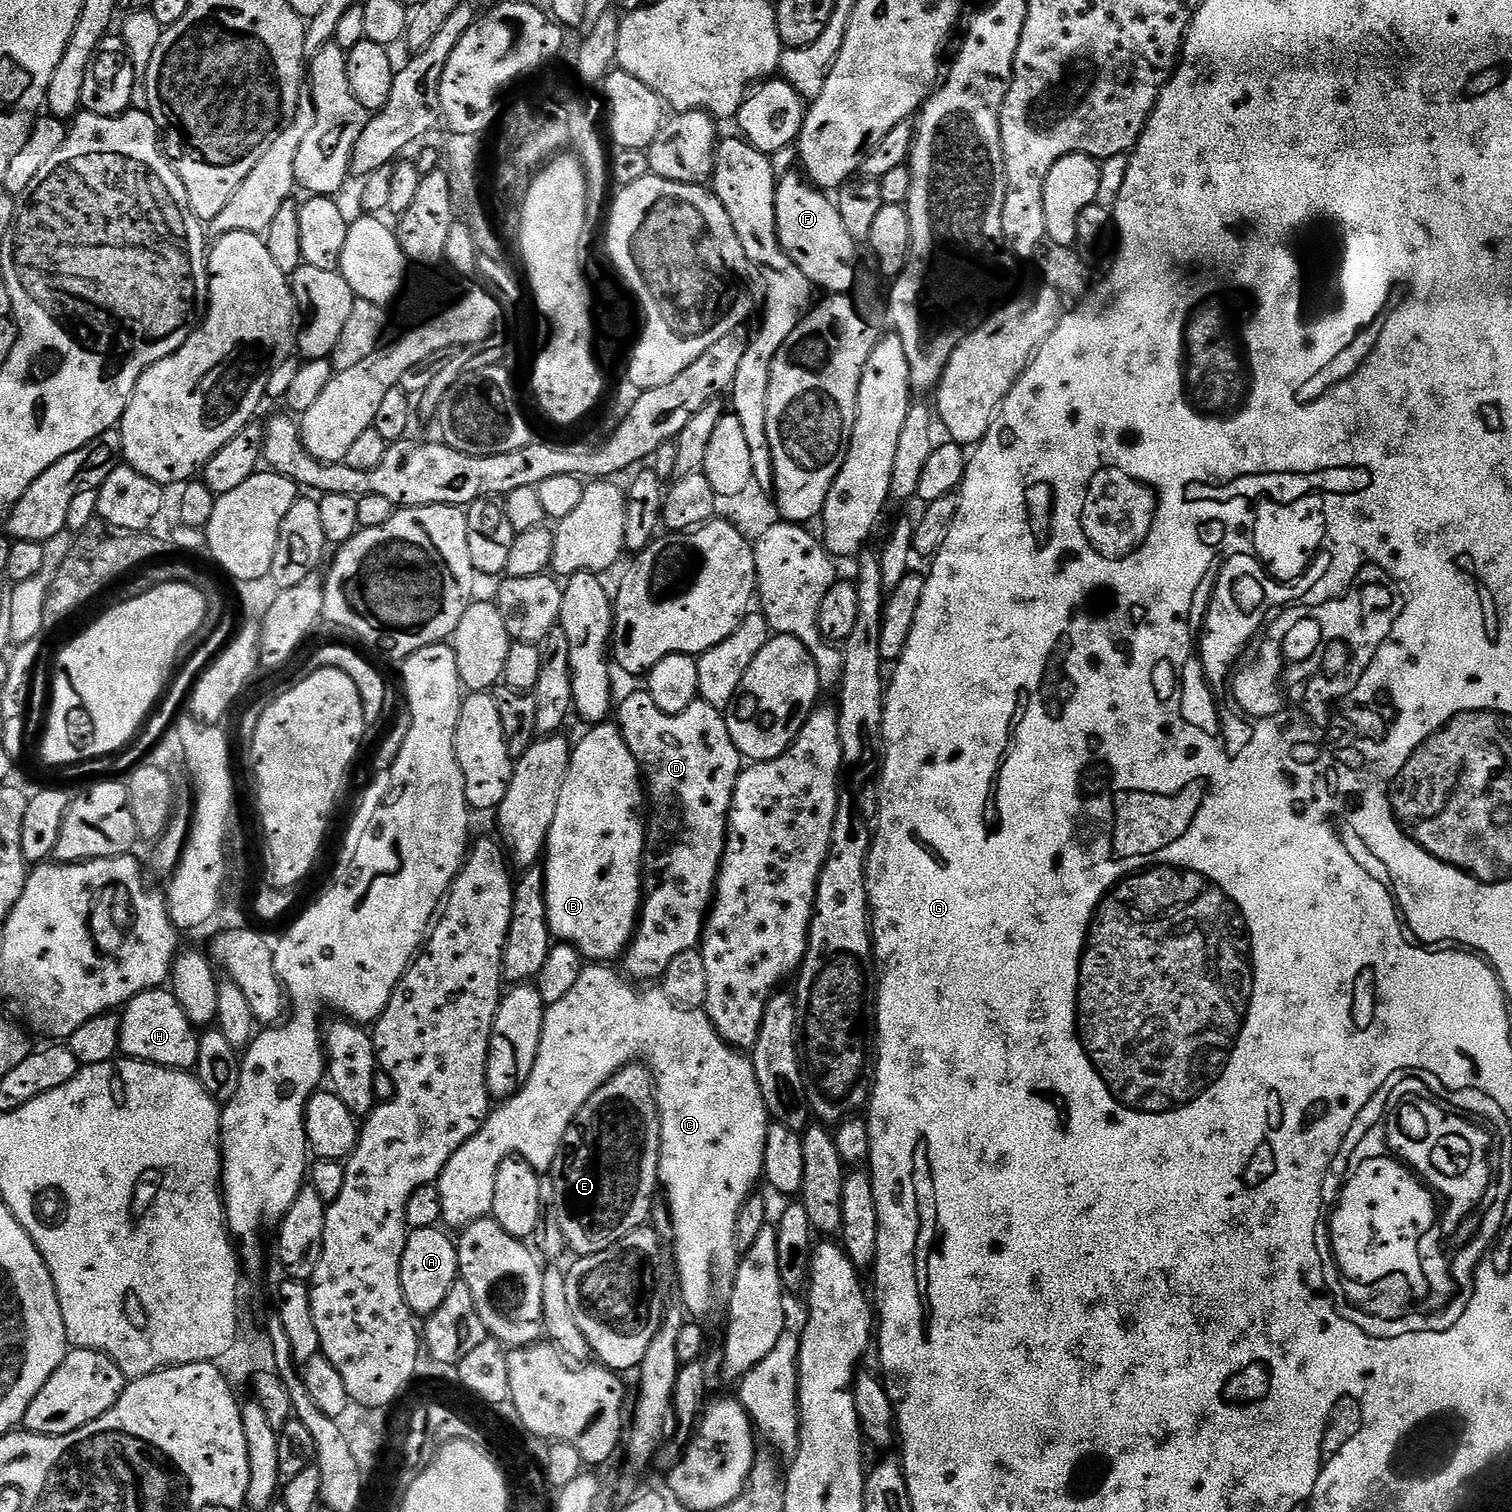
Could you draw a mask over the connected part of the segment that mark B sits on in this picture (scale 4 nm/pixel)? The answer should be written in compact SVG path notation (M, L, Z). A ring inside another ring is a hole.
M605 722L603 724L598 724L589 727L587 731L588 733L586 733L580 741L575 741L572 750L572 757L570 758L570 766L566 770L566 778L562 782L562 794L558 794L558 810L554 814L554 822L552 823L552 825L550 826L550 830L548 831L546 859L543 861L542 864L544 870L544 889L546 890L546 910L548 911L548 931L552 933L553 937L555 937L557 941L569 944L572 948L577 948L577 950L580 952L581 957L583 957L585 961L612 962L608 960L614 959L615 956L616 959L623 957L628 945L632 943L632 936L636 933L636 922L640 919L640 906L642 903L642 865L644 863L644 837L646 835L646 816L642 809L645 807L646 804L646 792L645 789L642 787L642 773L640 771L640 767L636 764L634 754L630 754L630 750L628 749L628 747L626 746L626 742L622 738L622 734L620 733L619 727L617 727L615 723Z

